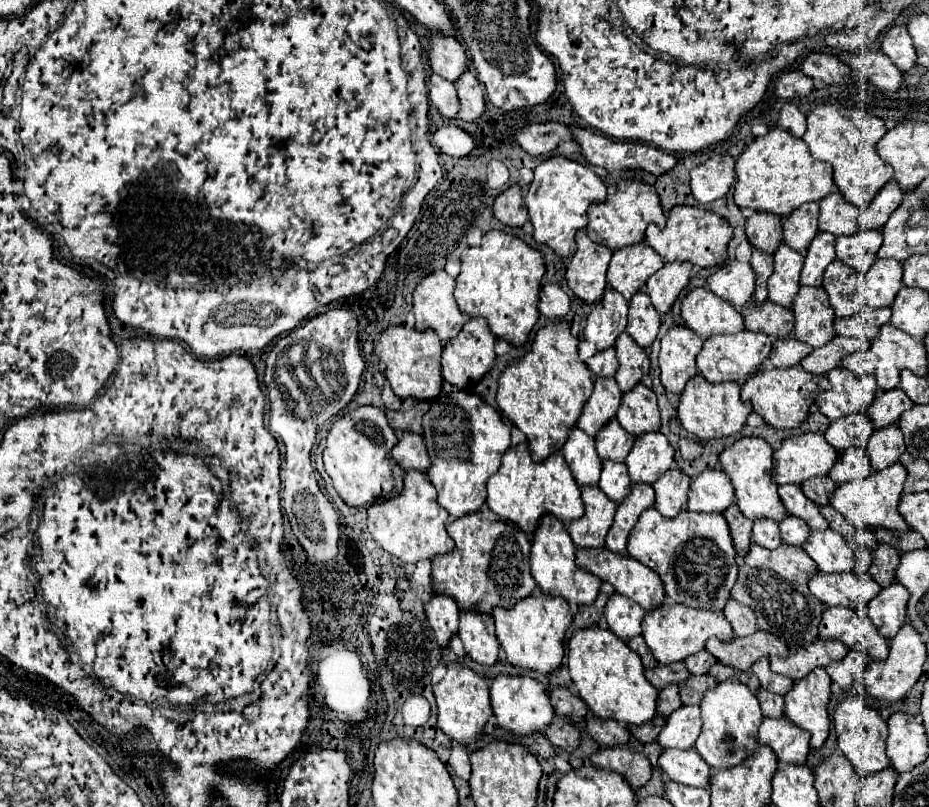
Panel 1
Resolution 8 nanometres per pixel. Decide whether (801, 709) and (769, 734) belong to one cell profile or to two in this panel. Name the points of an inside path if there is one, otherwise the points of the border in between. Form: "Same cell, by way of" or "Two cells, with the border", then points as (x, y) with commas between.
Two cells, with the border (785, 717), (792, 721), (794, 725), (800, 727), (800, 729), (808, 731), (808, 733), (811, 735), (811, 750)

